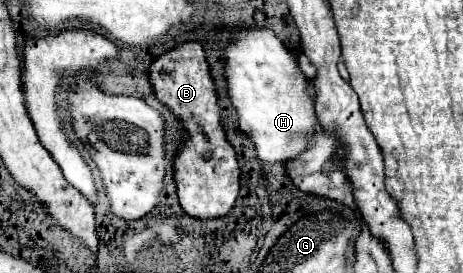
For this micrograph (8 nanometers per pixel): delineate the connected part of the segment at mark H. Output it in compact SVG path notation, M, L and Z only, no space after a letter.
M269 28L235 30L235 40L225 50L225 62L227 62L225 76L229 82L229 96L231 96L233 106L237 108L237 122L239 122L241 132L245 132L255 142L257 158L263 162L285 164L285 162L293 160L293 156L303 154L315 134L317 116L315 116L313 96L309 92L311 82L301 72L301 68L295 60L295 54L289 52Z

